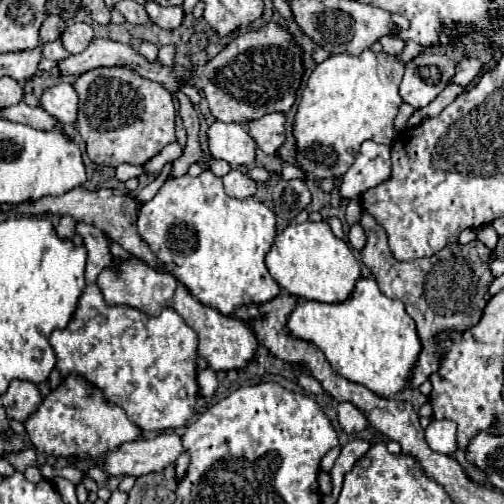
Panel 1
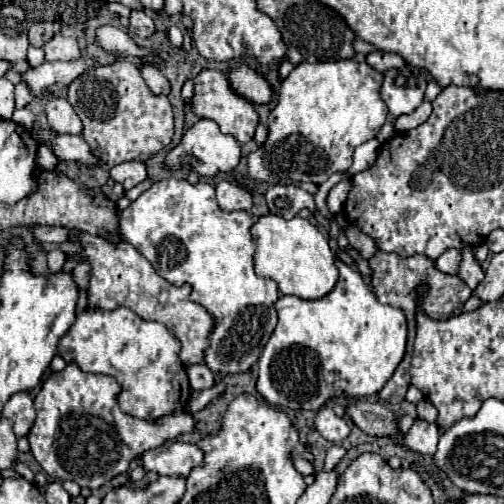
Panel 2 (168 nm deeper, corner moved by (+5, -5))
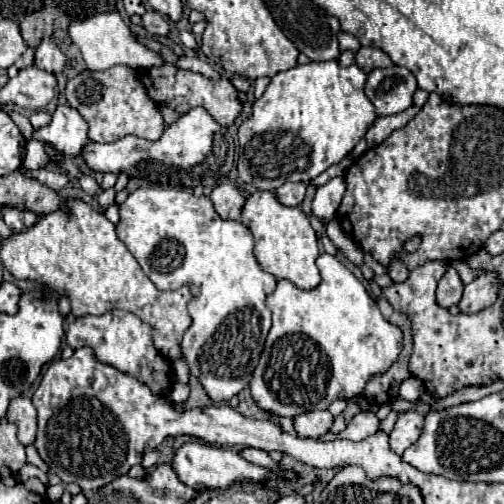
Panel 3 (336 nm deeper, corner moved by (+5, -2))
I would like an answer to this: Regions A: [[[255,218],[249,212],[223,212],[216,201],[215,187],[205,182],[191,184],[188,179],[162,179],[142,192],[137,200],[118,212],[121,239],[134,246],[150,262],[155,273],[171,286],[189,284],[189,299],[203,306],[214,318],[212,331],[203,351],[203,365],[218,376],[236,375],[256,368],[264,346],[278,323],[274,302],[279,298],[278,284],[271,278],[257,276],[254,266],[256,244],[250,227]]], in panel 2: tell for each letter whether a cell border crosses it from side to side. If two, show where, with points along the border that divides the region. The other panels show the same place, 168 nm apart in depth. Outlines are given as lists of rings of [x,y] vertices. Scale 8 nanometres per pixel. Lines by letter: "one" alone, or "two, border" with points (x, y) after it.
A: one

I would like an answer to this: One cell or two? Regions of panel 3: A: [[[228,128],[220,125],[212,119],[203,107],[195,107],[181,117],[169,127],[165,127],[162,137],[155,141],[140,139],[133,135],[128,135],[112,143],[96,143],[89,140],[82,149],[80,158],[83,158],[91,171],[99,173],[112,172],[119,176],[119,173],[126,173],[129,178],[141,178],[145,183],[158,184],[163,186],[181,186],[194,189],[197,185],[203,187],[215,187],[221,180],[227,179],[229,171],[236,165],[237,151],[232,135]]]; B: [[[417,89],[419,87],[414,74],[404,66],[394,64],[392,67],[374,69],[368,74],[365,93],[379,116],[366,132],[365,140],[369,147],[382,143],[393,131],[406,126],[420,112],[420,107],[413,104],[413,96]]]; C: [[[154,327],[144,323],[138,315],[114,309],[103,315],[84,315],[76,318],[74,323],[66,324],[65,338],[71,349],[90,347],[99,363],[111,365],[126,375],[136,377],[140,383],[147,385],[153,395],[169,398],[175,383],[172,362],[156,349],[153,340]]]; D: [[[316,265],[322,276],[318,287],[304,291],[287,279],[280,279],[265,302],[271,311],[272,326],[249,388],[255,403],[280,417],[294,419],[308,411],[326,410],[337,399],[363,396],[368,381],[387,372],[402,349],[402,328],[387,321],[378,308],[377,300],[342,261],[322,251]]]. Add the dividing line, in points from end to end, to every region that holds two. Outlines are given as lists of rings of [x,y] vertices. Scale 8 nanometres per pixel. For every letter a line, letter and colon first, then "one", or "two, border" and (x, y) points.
A: one
B: two, border (412, 104), (395, 114), (379, 117)
C: one
D: one

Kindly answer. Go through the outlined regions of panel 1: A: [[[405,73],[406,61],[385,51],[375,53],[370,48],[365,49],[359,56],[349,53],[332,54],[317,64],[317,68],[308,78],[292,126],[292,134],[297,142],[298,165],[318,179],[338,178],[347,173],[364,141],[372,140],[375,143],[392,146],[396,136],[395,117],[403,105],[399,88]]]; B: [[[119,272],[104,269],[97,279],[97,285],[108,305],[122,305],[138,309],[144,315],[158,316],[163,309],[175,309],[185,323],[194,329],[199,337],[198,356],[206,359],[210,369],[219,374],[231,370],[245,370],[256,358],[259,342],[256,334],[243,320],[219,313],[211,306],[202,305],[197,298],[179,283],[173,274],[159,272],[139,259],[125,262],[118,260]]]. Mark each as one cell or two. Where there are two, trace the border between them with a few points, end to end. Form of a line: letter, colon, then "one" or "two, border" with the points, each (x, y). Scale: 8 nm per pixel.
A: one
B: one

